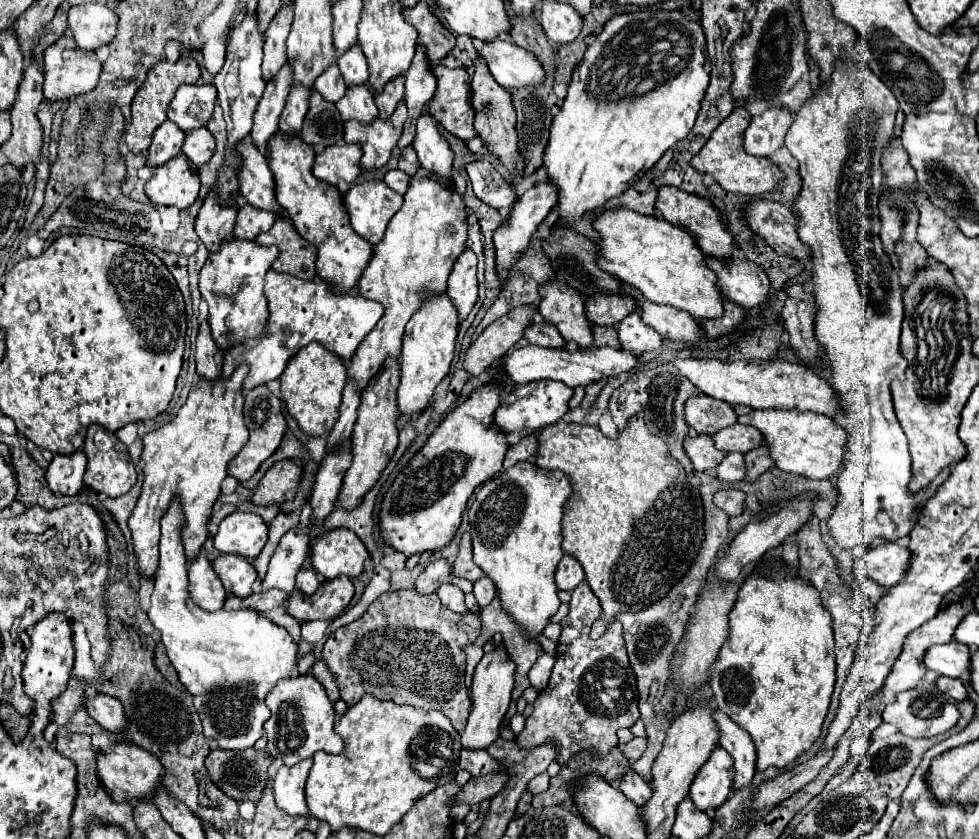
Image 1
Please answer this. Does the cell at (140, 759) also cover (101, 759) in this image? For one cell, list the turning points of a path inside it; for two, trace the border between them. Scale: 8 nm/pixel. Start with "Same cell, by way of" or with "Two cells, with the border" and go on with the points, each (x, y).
Same cell, by way of (135, 763)

